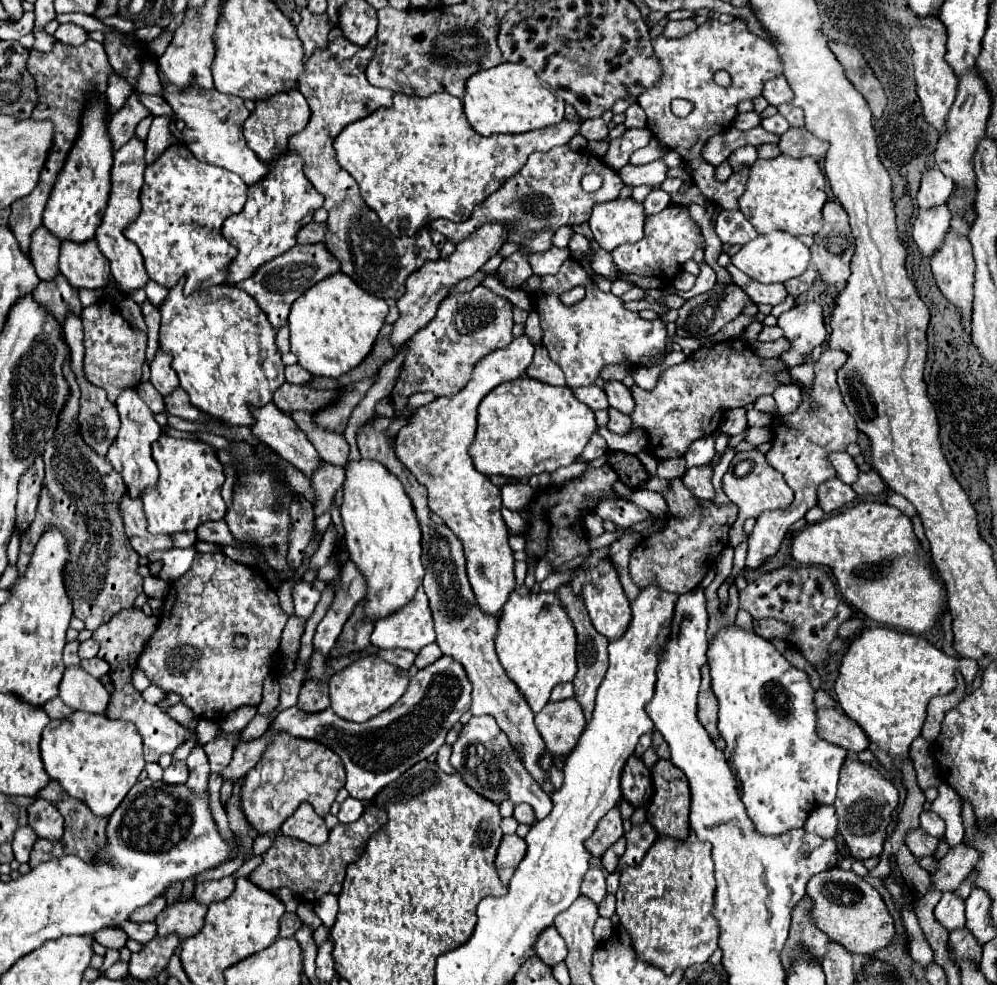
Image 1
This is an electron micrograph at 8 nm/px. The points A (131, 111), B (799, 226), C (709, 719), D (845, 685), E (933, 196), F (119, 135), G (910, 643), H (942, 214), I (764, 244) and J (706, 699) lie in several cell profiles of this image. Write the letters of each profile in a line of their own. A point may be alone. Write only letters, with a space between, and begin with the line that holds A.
A F
B
C J
D G
E
H
I

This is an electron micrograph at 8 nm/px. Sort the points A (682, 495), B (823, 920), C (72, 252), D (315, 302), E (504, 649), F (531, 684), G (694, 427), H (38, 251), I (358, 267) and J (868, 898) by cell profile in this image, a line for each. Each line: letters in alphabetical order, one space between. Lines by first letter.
A
B J
C
D
E F
G
H
I

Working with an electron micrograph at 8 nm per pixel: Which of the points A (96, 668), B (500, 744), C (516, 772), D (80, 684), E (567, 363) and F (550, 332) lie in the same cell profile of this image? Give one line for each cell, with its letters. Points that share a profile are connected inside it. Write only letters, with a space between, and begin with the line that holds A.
A
B C
D
E F

